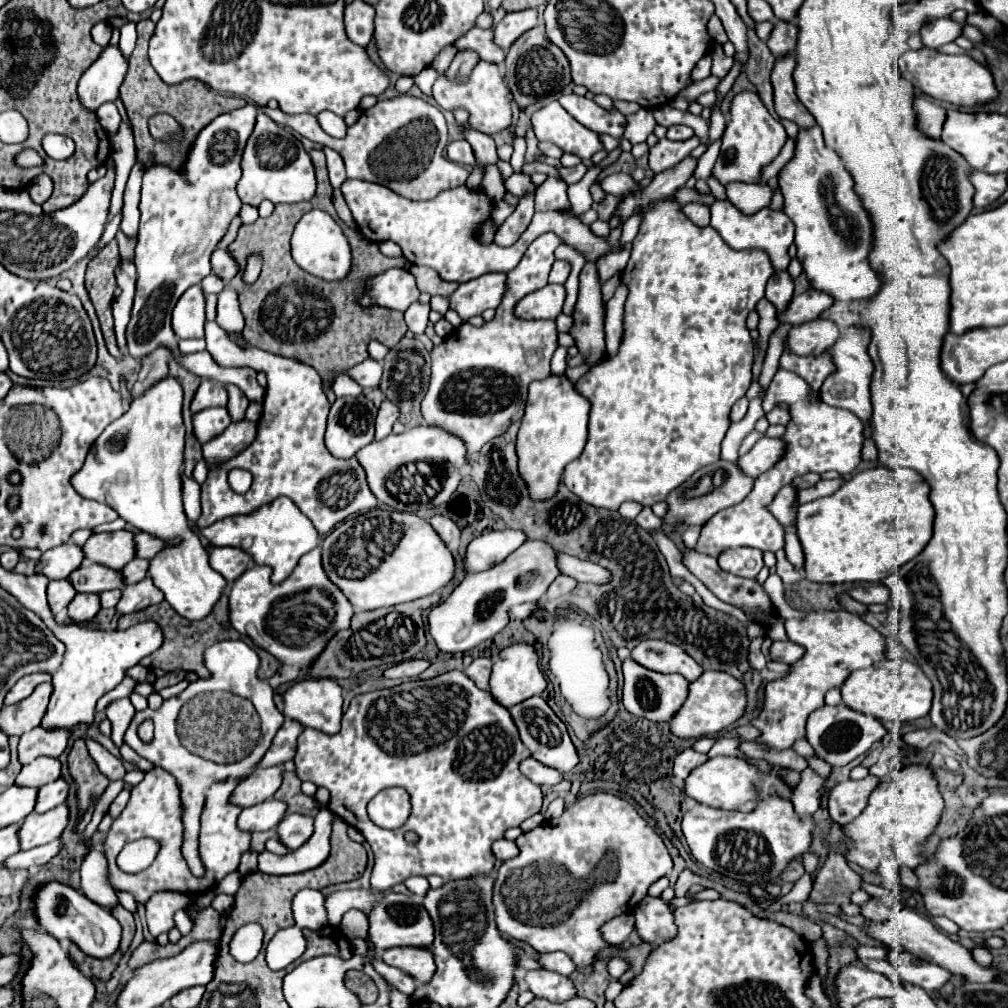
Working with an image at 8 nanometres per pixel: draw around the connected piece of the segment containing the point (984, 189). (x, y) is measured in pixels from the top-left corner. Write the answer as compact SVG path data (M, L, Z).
M971 170L969 180L975 188L975 194L973 194L973 206L975 208L989 206L993 200L997 200L1003 194L1003 190L1007 186L1005 174L985 174L979 170Z

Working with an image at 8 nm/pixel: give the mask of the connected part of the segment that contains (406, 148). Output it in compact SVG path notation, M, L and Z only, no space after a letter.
M399 94L389 100L379 100L375 106L365 110L353 126L347 128L345 138L333 138L325 134L317 118L309 114L285 116L285 112L281 112L279 108L269 106L261 106L261 112L265 112L279 126L289 126L301 136L319 142L321 146L327 146L325 156L333 188L339 188L343 180L349 176L367 182L377 182L411 200L429 200L443 190L457 188L469 176L469 172L461 164L455 164L445 158L445 148L449 142L445 116L437 110L437 106L425 102L423 98Z

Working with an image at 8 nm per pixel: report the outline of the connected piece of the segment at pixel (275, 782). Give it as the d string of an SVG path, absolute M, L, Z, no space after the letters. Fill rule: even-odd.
M281 766L253 770L233 790L233 796L229 798L231 804L237 804L239 808L247 808L247 806L253 806L253 804L259 804L259 802L271 798L281 784L281 772L283 772Z

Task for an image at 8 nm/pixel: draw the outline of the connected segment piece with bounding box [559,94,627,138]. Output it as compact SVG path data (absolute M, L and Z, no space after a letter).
M565 94L559 98L561 106L583 126L601 132L601 134L611 134L613 138L621 138L625 126L627 126L627 118L617 110L617 112L605 112L605 108L601 108L599 104L595 104L593 100L585 98L585 96L577 96L577 94Z

